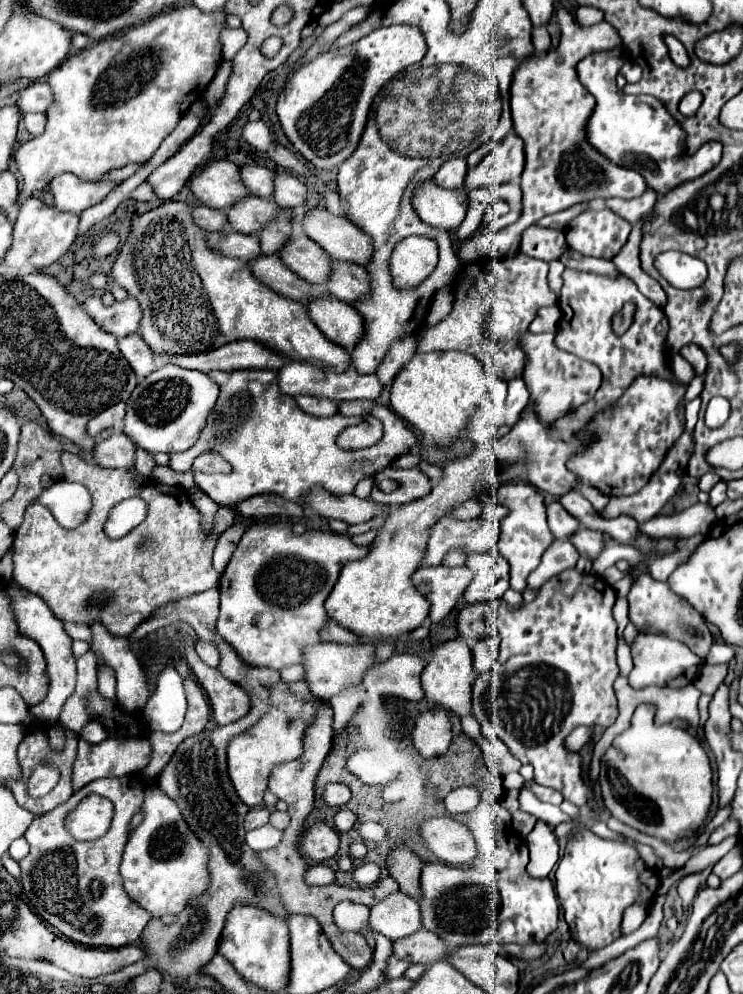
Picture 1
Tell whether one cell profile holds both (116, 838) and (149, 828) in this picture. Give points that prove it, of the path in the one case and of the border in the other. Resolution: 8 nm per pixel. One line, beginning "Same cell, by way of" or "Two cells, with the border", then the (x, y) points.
Two cells, with the border (130, 833), (119, 871), (123, 878), (123, 887), (126, 894), (136, 904), (139, 904), (144, 910), (149, 912)

